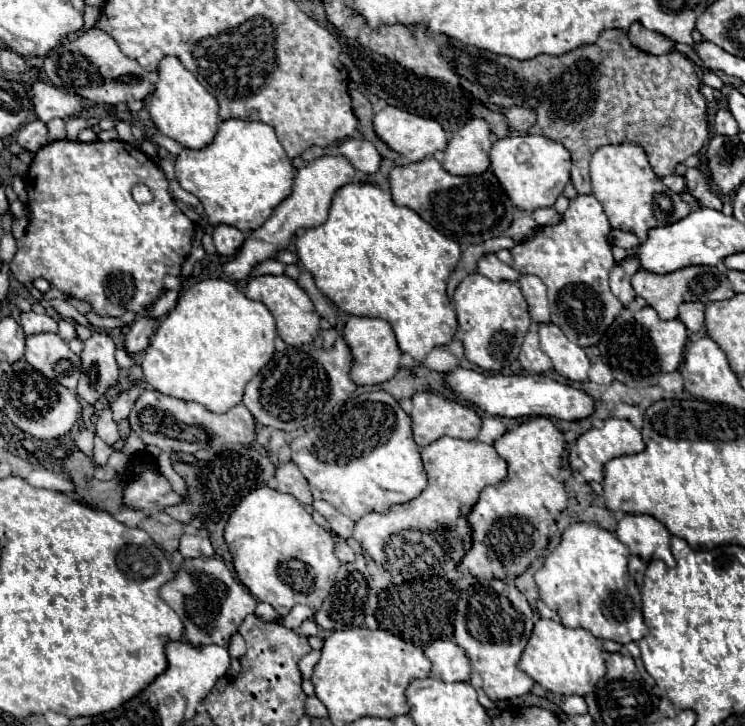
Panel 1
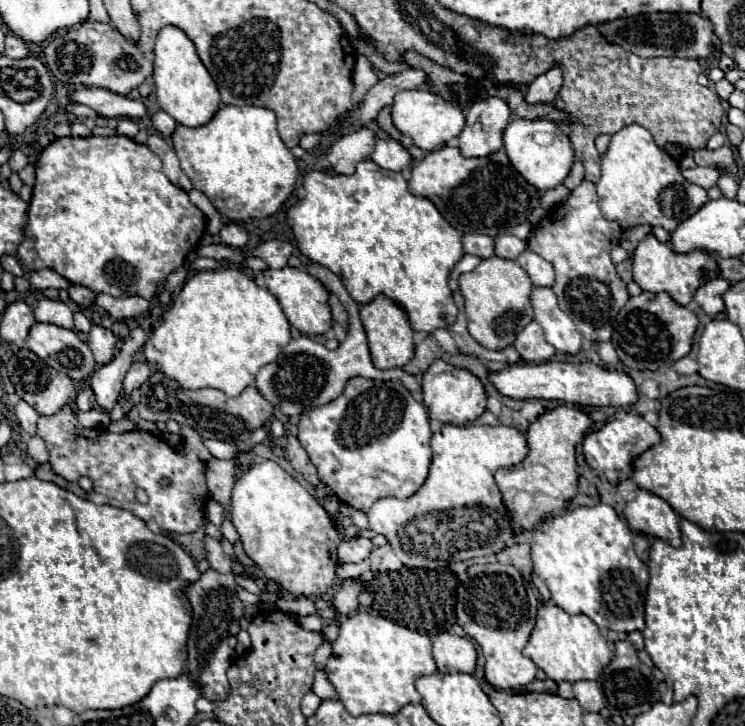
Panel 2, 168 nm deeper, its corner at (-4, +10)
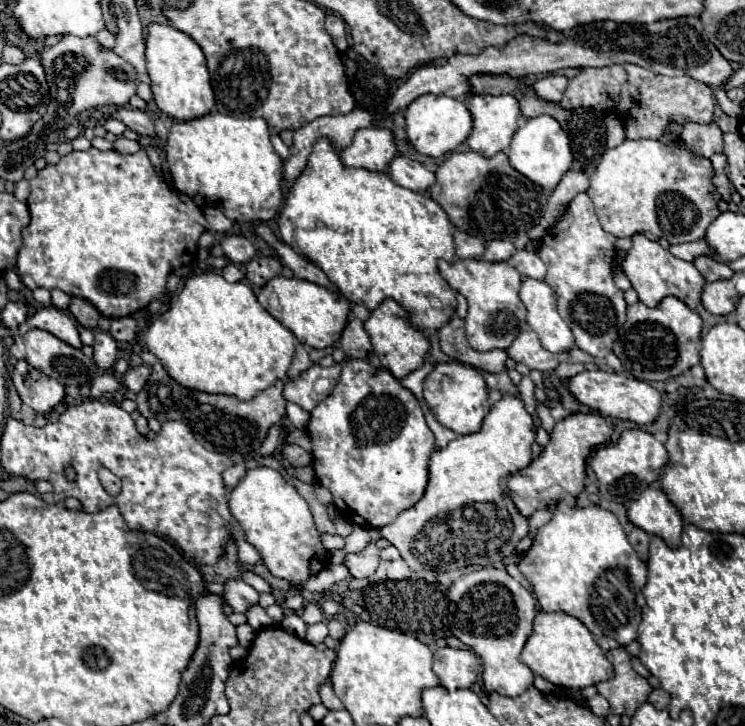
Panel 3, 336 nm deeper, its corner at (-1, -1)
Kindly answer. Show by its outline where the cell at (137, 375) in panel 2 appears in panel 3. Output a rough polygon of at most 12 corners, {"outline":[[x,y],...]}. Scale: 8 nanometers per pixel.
{"outline":[[148,365],[132,367],[124,375],[130,391],[138,393],[150,375]]}

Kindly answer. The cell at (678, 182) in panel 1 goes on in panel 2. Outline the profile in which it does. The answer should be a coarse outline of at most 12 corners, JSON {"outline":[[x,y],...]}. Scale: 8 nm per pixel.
{"outline":[[717,168],[683,170],[683,178],[701,188],[719,180]]}

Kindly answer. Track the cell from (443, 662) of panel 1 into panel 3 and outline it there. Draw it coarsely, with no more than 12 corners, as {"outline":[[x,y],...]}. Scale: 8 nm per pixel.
{"outline":[[470,649],[434,651],[434,673],[448,691],[470,689],[478,655]]}

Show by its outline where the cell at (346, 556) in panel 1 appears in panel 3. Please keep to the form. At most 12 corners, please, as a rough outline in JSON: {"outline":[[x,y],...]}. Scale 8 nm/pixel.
{"outline":[[368,543],[348,555],[352,577],[370,577],[380,565],[380,549]]}

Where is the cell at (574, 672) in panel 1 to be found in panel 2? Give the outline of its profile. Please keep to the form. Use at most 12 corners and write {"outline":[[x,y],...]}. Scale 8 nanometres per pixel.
{"outline":[[555,602],[523,654],[547,678],[597,680],[613,652],[597,624]]}

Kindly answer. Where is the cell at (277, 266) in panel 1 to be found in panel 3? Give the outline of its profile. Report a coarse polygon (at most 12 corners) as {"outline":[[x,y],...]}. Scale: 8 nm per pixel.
{"outline":[[234,263],[222,269],[226,281],[242,281],[244,273]]}

